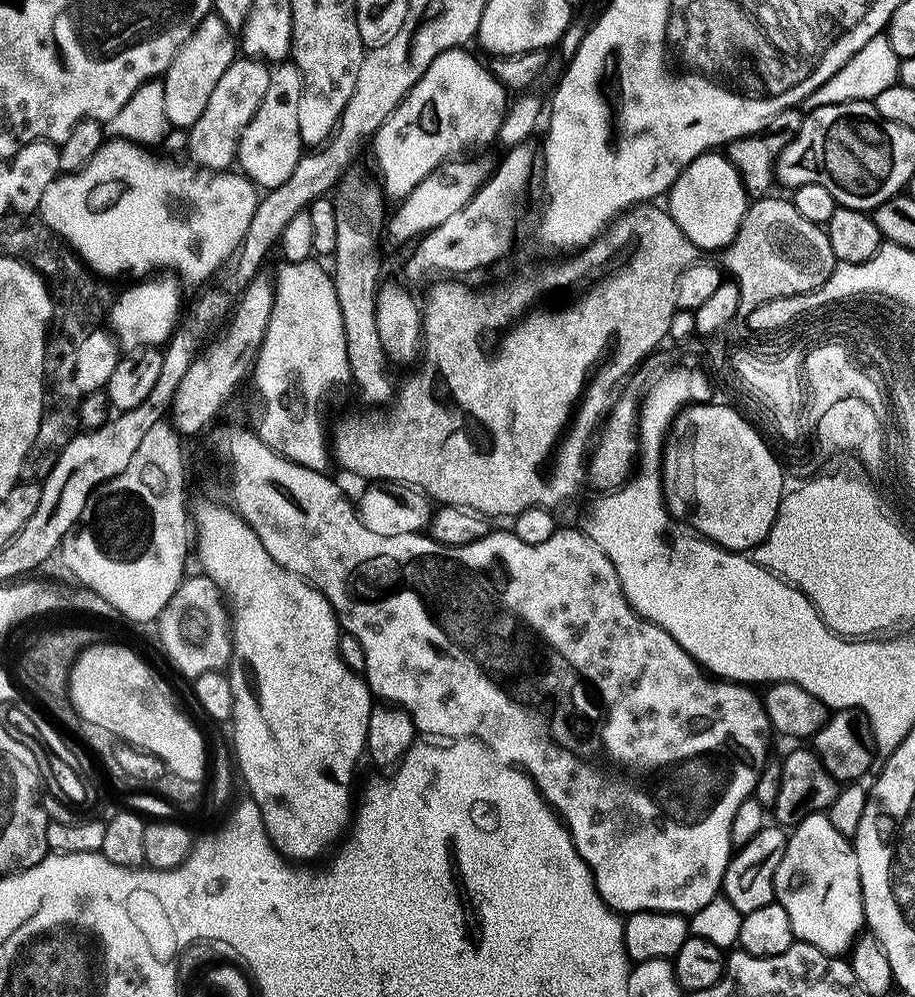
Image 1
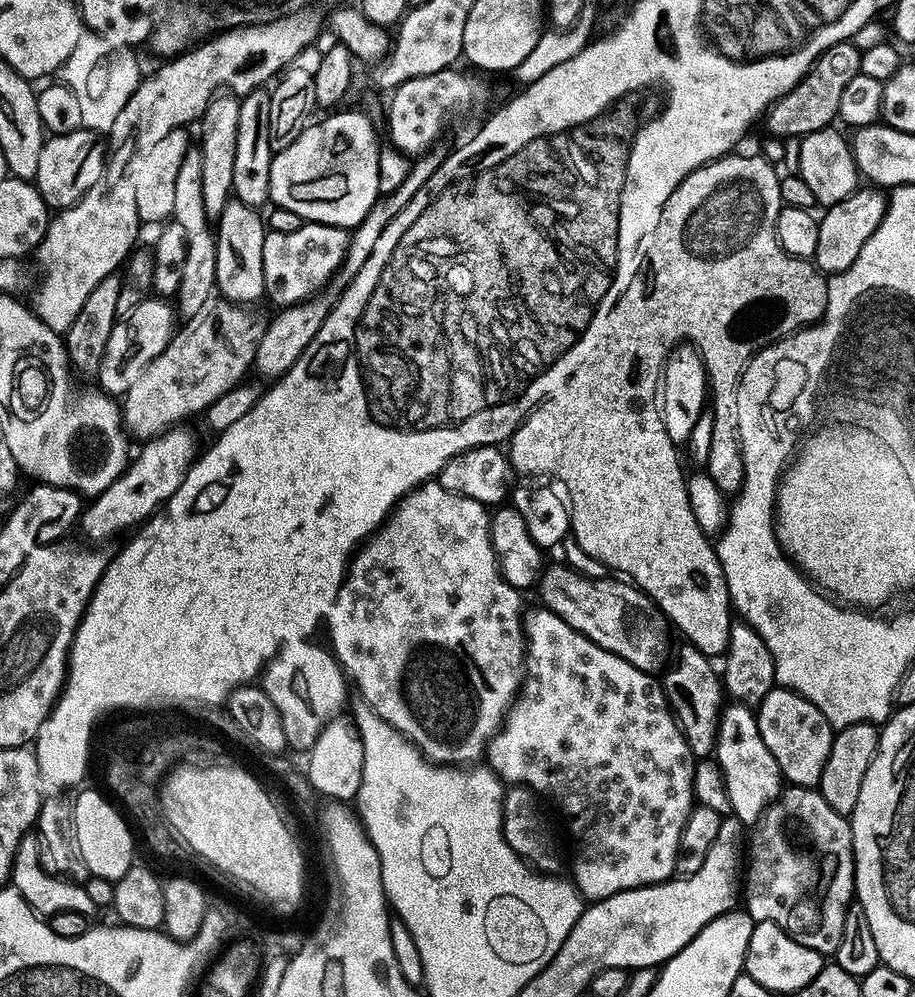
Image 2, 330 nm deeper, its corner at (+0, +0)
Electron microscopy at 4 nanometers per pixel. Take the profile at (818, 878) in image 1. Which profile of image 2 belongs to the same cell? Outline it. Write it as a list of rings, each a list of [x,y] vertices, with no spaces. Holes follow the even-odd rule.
[[[730,706],[723,709],[714,760],[719,764],[725,782],[725,790],[732,803],[731,815],[745,826],[755,826],[764,818],[771,804],[780,799],[782,777],[774,754],[766,750],[766,742],[760,733],[757,713],[751,707]]]

